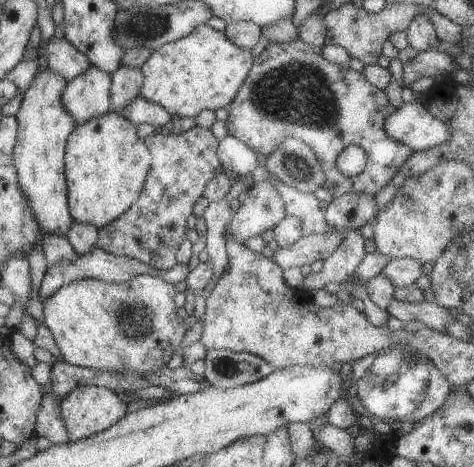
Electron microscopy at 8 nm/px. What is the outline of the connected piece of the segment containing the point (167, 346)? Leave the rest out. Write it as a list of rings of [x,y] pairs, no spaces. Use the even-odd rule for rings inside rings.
[[[135,275],[124,283],[110,283],[94,278],[84,278],[63,285],[43,302],[44,324],[52,332],[64,362],[112,373],[152,373],[166,366],[174,351],[184,342],[188,326],[178,314],[174,302],[176,289],[168,281],[152,275]]]

